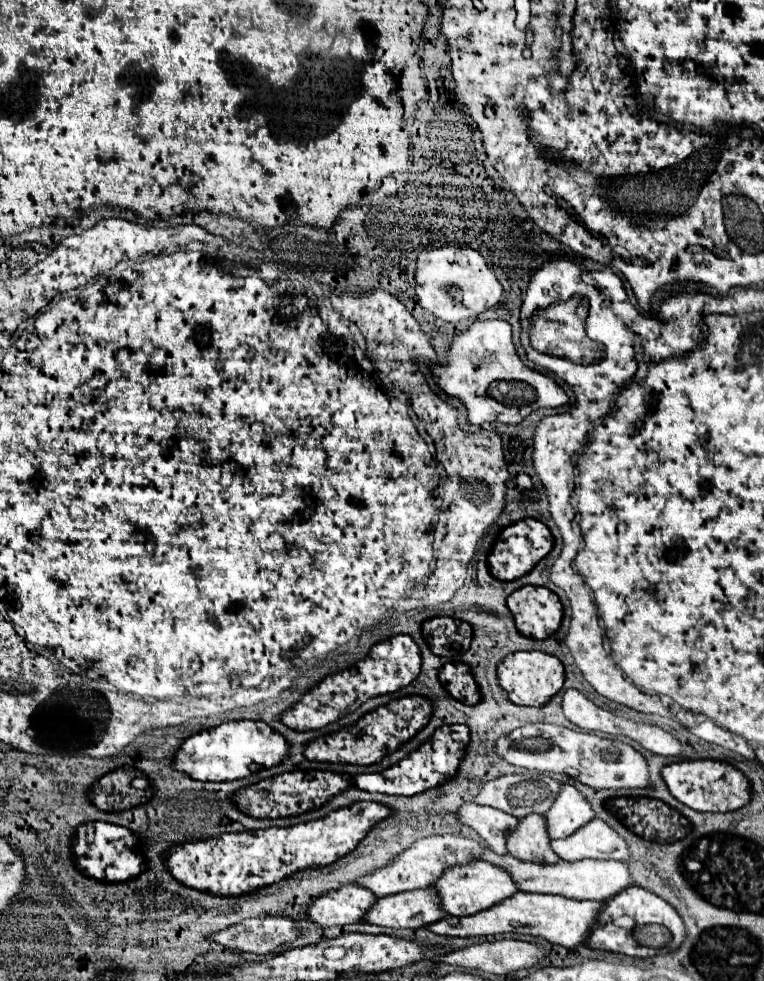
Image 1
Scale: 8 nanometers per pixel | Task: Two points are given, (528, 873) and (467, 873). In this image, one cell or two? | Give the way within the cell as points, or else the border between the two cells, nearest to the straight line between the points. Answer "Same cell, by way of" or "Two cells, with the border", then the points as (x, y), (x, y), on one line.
Two cells, with the border (480, 859), (498, 868), (503, 868), (511, 877), (513, 883), (516, 884), (517, 891)

